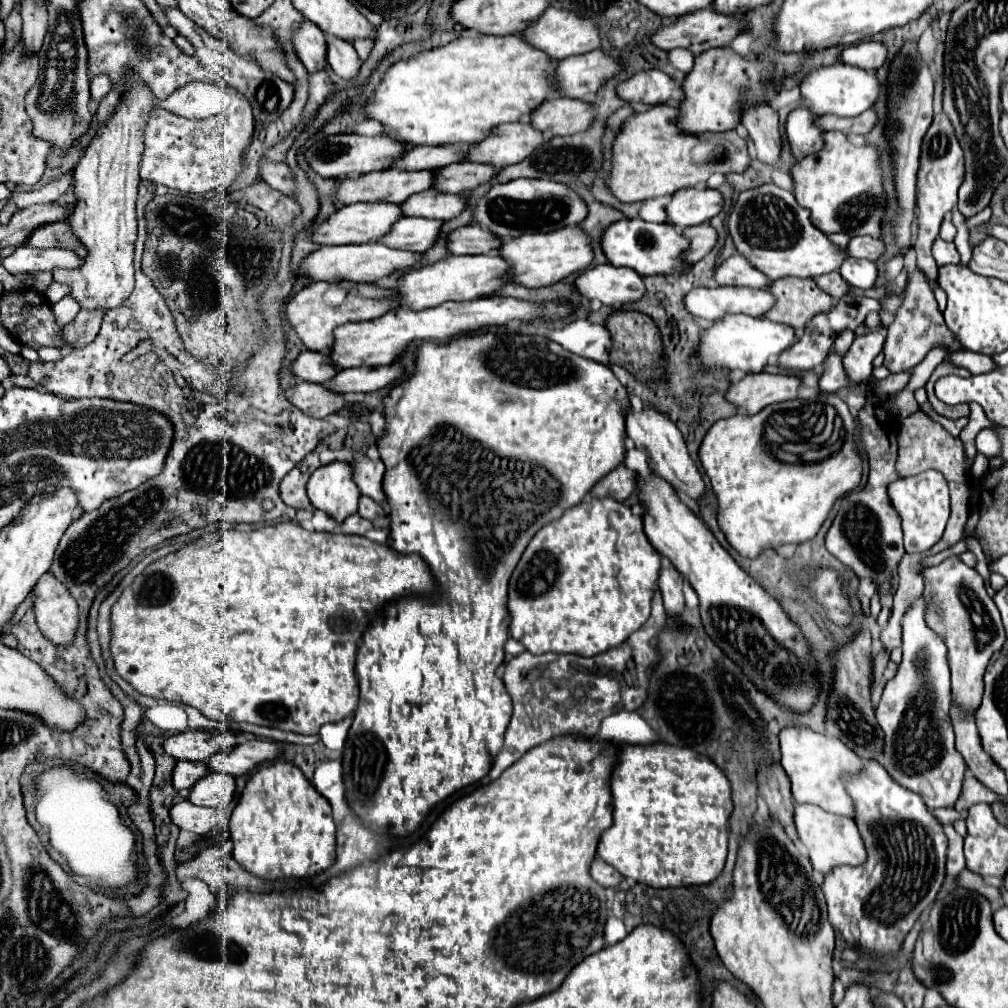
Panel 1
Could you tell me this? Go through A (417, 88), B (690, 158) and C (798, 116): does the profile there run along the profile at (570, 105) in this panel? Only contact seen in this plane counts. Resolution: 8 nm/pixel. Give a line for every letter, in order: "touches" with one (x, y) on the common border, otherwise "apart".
A: touches (541, 104)
B: apart
C: apart

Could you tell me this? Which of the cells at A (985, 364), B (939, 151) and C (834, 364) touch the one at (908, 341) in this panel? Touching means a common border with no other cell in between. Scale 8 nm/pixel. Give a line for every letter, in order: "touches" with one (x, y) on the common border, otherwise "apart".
A: touches (956, 350)
B: touches (924, 275)
C: apart

